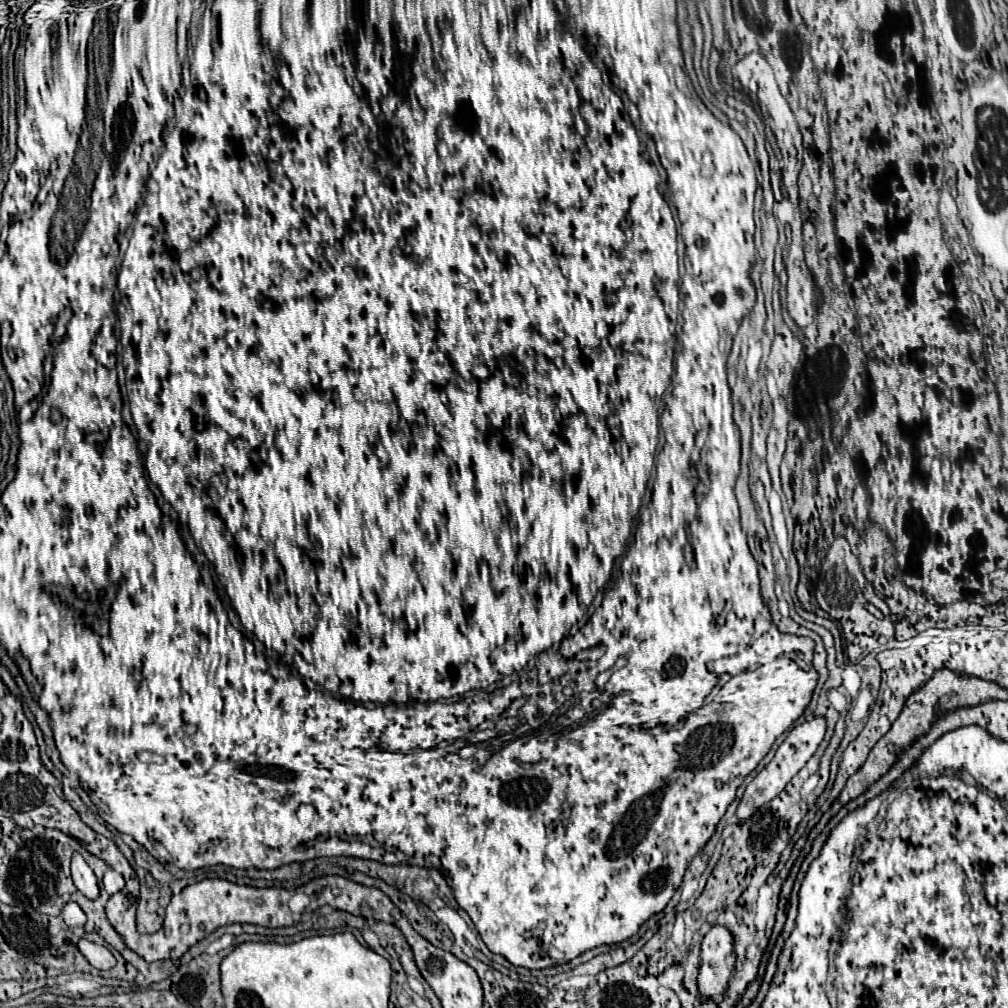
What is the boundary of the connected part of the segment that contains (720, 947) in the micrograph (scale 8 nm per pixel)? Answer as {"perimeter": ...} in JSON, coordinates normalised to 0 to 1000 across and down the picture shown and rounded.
{"perimeter":[[[707,918],[695,938],[695,961],[693,961],[693,983],[697,989],[715,993],[717,983],[723,977],[727,959],[719,957],[719,947],[727,945],[727,930],[723,922]]]}

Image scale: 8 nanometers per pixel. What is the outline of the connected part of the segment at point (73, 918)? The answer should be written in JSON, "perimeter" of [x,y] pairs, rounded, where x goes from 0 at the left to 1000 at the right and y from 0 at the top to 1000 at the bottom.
{"perimeter":[[[74,895],[66,896],[61,908],[68,920],[82,920],[86,914],[84,906]]]}

